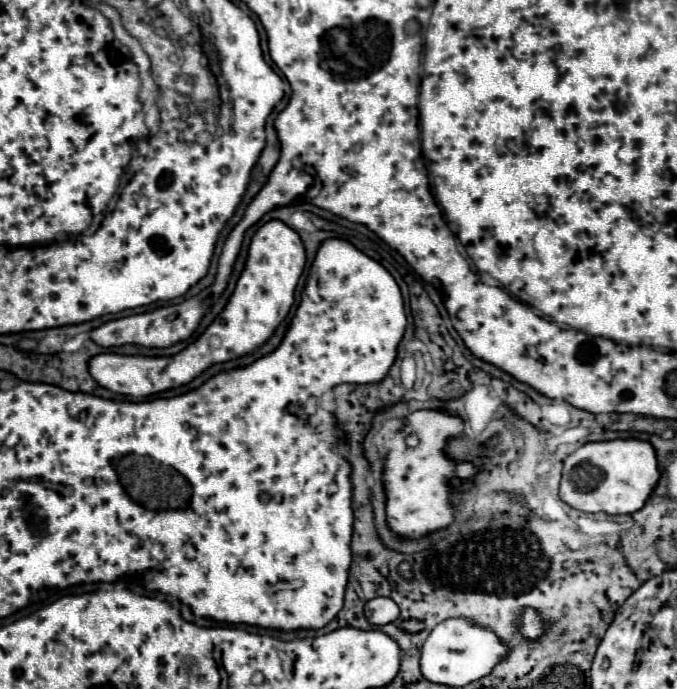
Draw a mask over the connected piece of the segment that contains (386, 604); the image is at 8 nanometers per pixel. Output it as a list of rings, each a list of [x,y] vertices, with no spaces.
[[[382,597],[382,613],[380,613],[380,621],[372,621],[372,625],[388,625],[392,621],[396,621],[400,617],[400,609],[398,605],[392,601],[390,597]]]

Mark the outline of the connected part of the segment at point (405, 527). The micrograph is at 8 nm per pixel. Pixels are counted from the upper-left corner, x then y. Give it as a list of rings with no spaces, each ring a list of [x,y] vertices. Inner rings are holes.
[[[420,409],[406,417],[406,421],[392,431],[382,445],[382,485],[386,493],[386,523],[390,531],[400,539],[422,539],[428,533],[446,529],[454,521],[454,505],[450,497],[454,489],[460,493],[474,487],[474,477],[480,473],[476,461],[456,461],[446,453],[450,439],[464,435],[464,421],[454,411],[440,409]],[[414,433],[418,437],[416,447],[406,445],[406,435]],[[452,479],[460,479],[460,485],[454,487]]]

